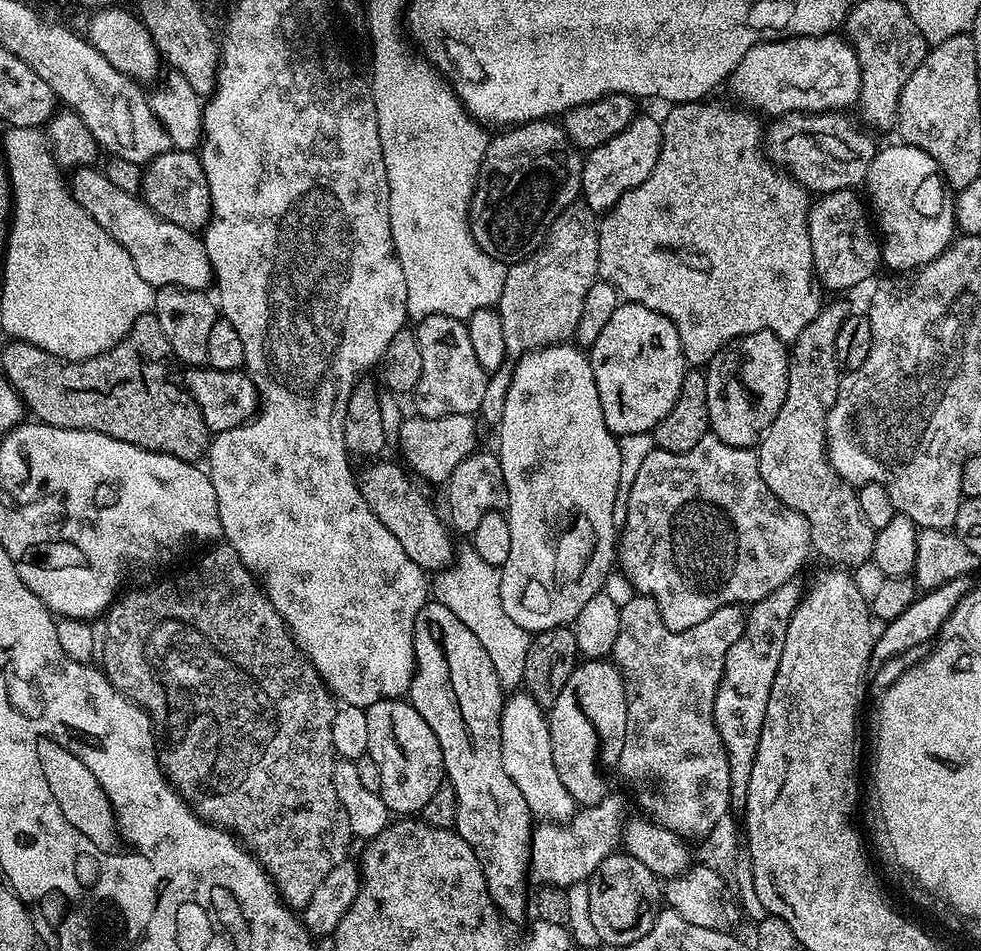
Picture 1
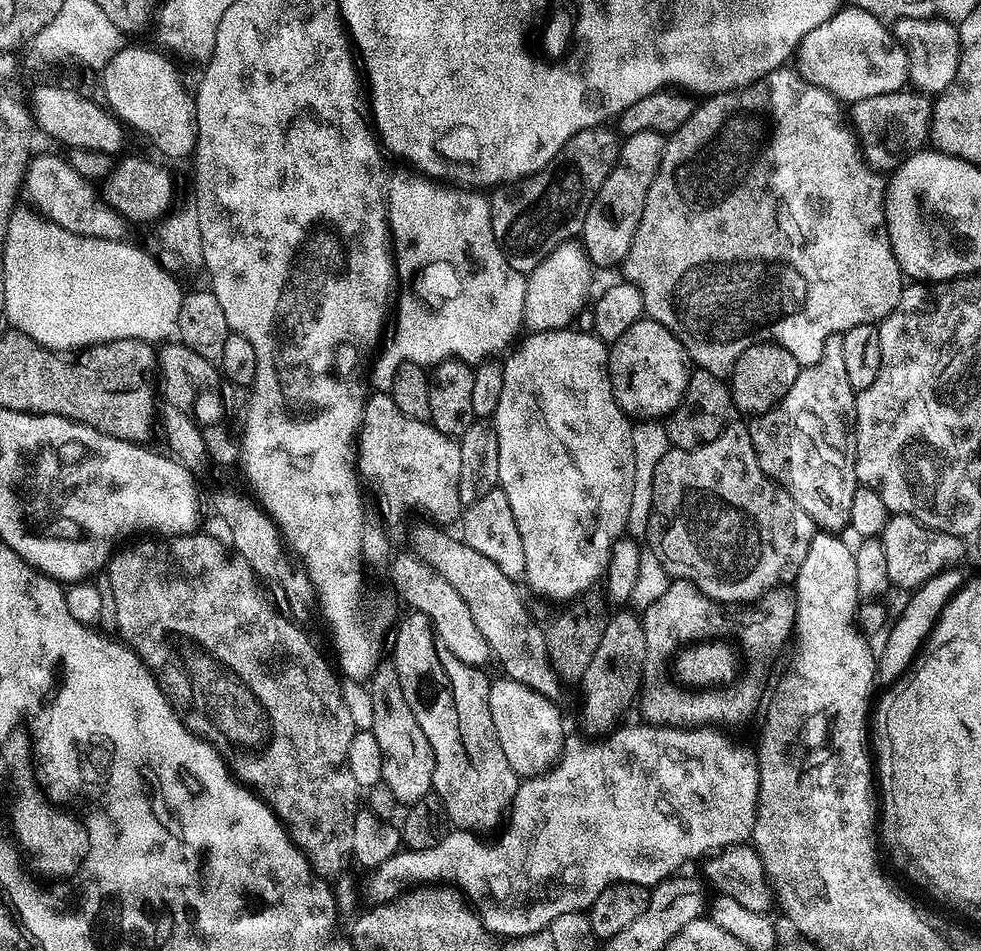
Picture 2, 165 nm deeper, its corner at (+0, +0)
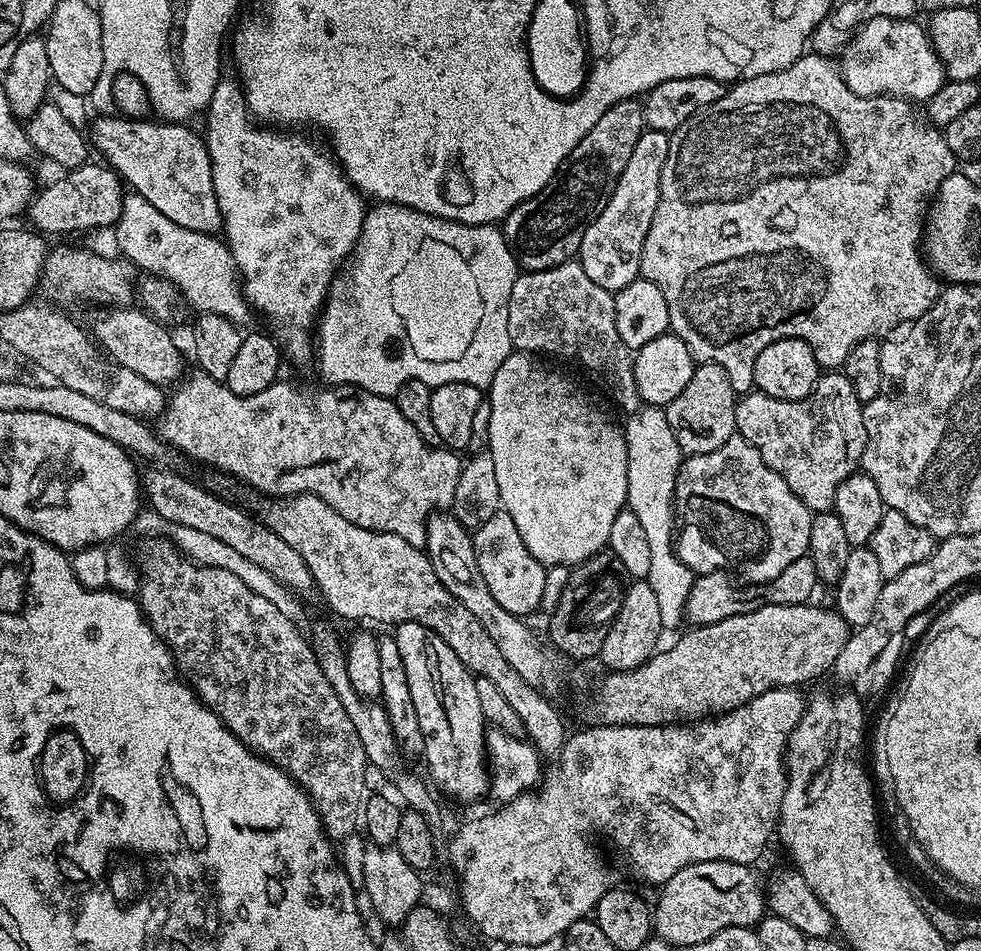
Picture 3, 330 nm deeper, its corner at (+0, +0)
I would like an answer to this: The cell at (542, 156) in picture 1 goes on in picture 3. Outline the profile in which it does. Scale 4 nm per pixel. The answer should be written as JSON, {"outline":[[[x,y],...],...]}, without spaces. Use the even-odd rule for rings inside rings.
{"outline":[[[639,99],[623,100],[610,106],[610,110],[606,110],[606,114],[594,122],[594,130],[590,130],[590,134],[586,134],[586,138],[582,138],[574,150],[570,150],[568,157],[558,166],[554,178],[550,178],[550,182],[546,182],[538,194],[526,198],[526,202],[510,210],[508,217],[502,221],[504,241],[523,271],[537,272],[553,268],[579,253],[582,234],[586,234],[589,223],[606,206],[622,170],[626,170],[626,162],[630,162],[630,154],[634,154],[634,146],[638,146],[638,138],[645,130],[644,105]]]}

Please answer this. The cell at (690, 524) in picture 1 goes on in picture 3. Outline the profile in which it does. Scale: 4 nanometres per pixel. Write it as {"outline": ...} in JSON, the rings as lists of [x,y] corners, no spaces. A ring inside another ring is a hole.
{"outline":[[[737,434],[718,446],[718,450],[688,456],[681,463],[674,501],[676,556],[694,574],[727,572],[740,575],[745,585],[768,586],[776,581],[782,570],[786,570],[786,566],[808,556],[813,515],[782,477],[762,462],[762,454],[758,454],[756,447]]]}

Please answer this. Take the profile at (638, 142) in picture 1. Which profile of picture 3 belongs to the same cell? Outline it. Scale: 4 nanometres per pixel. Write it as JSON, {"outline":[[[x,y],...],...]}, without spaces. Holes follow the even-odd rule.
{"outline":[[[645,130],[641,134],[638,138],[638,146],[634,146],[634,154],[630,154],[630,162],[626,162],[626,170],[622,170],[606,206],[589,223],[586,234],[582,234],[578,253],[580,265],[582,270],[586,270],[586,275],[589,278],[598,282],[598,286],[602,286],[602,290],[615,294],[618,290],[630,286],[630,282],[634,282],[640,276],[642,246],[646,242],[650,222],[654,222],[654,210],[658,210],[662,166],[666,166],[666,154],[670,150],[668,137],[669,133],[667,132],[653,132],[651,130]]]}

